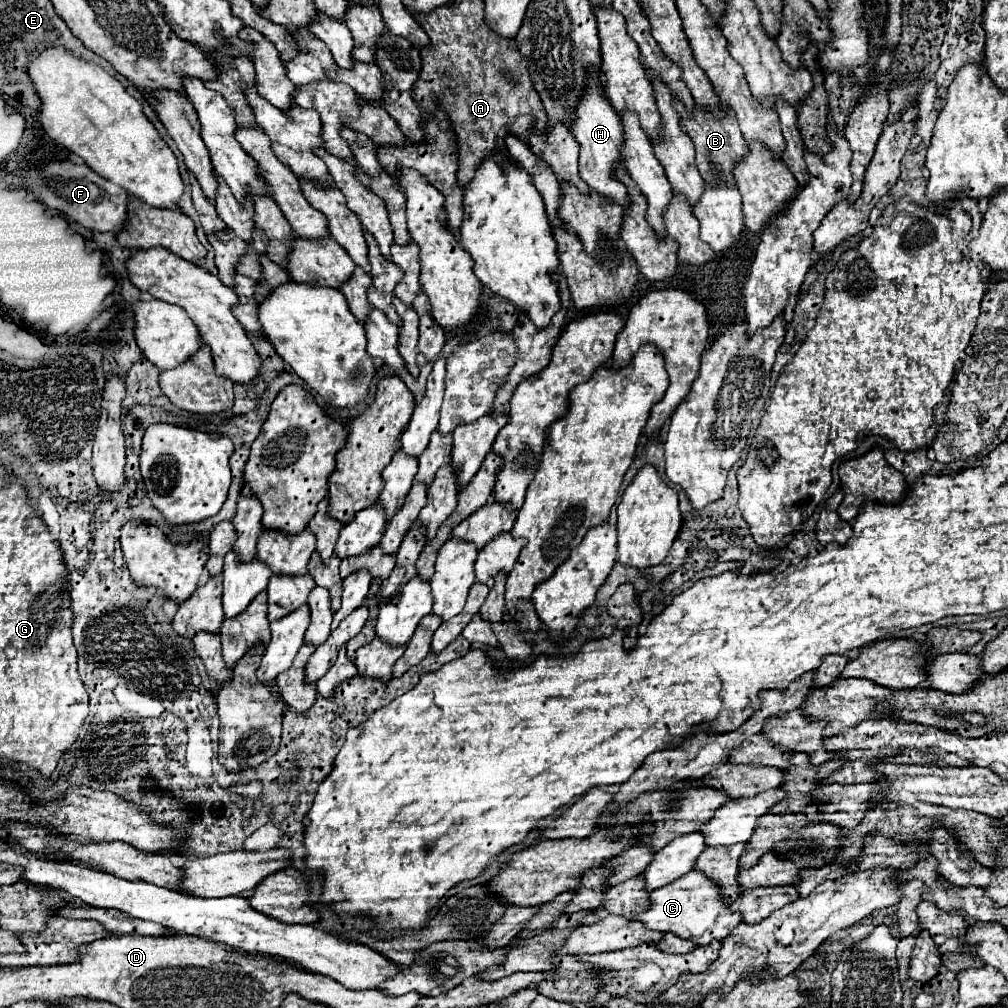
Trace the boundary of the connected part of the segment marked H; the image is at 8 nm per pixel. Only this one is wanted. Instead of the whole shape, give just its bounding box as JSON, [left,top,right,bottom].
[573,87,631,209]

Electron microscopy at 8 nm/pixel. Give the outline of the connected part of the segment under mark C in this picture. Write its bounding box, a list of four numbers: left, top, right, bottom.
[635,871,743,945]

